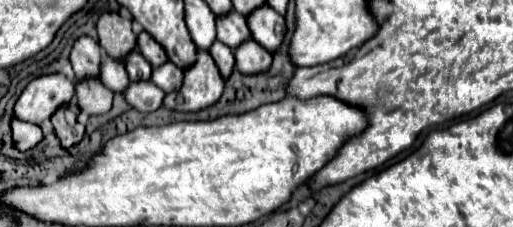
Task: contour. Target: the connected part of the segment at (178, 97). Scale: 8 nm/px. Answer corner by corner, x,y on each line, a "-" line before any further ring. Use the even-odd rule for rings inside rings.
198,52
196,64
184,70
184,84
180,90
166,94
164,106
178,112
194,112
214,104
224,90
224,78
212,60
210,52

